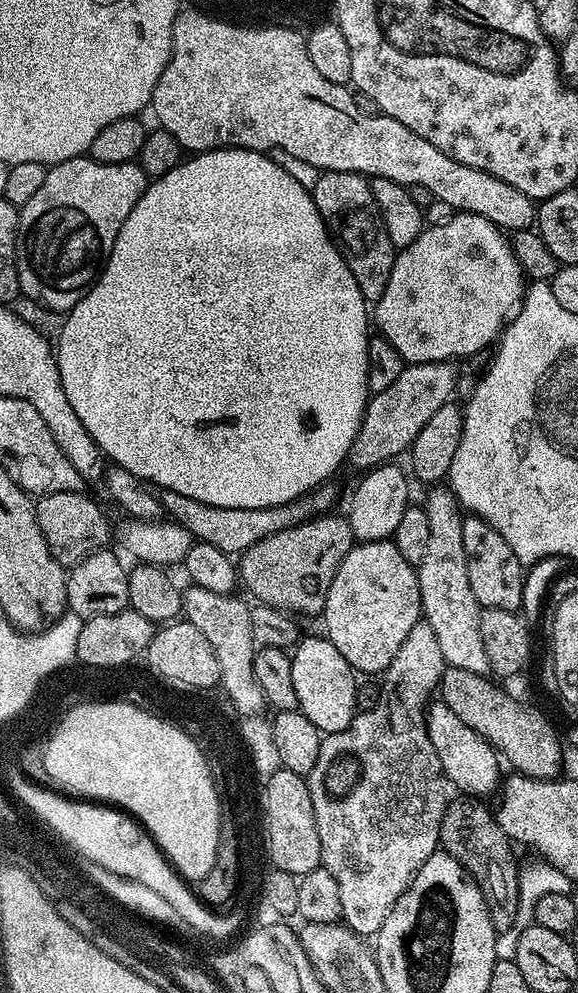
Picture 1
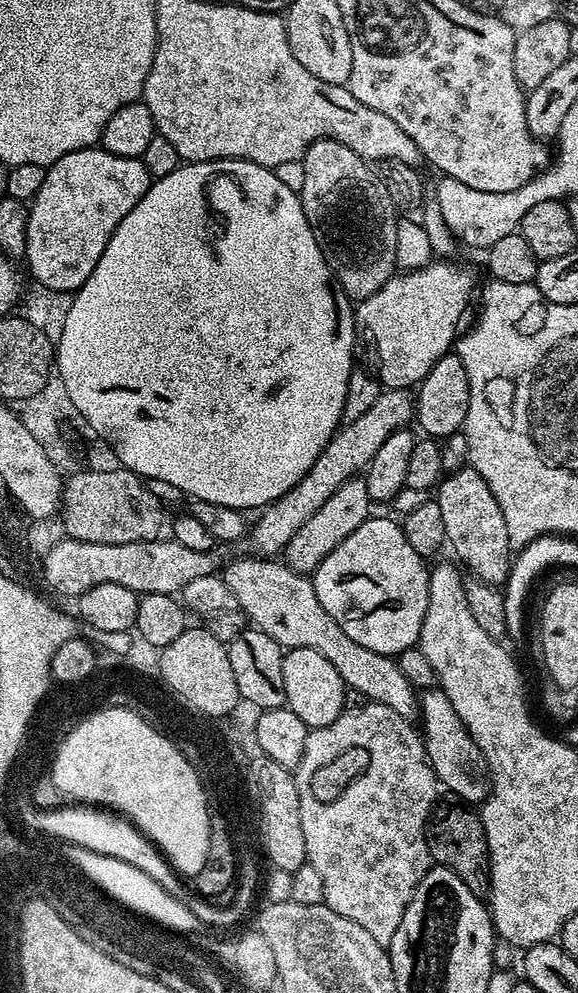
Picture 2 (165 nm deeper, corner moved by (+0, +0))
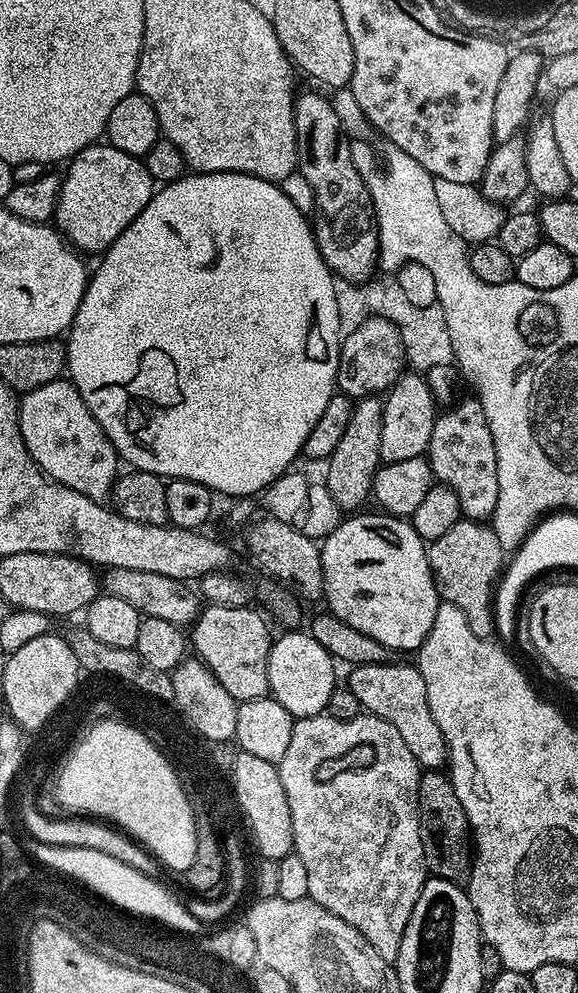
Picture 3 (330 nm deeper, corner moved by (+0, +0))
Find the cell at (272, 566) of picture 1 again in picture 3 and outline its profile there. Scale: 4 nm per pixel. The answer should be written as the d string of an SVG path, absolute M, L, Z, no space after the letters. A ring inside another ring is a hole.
M379 395L357 399L352 405L350 422L334 454L328 457L329 476L326 479L327 495L342 510L360 510L364 503L369 503L372 495L372 478L380 467L380 439L382 438L382 418L384 402Z

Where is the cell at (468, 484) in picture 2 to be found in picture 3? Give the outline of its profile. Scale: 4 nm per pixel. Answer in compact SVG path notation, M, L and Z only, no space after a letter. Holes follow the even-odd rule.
M457 399L451 407L437 415L434 430L430 434L426 459L432 468L433 477L439 483L448 485L450 490L454 490L454 494L458 494L461 517L481 522L492 517L494 506L498 506L498 462L494 454L494 434L490 434L490 426L486 422L486 414L479 400Z

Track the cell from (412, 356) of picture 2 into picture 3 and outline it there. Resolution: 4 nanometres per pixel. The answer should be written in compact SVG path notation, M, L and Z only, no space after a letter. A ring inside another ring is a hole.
M369 315L353 333L343 337L336 387L349 398L384 394L396 383L405 368L403 342L396 325L380 316Z

